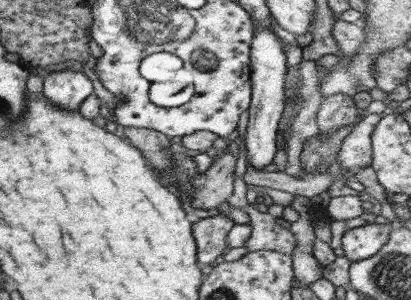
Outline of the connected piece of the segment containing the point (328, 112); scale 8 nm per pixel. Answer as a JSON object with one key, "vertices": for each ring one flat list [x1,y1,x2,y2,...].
{"vertices":[[331,94,322,98,316,111,316,124,319,136,332,136,339,128,355,122,358,108,349,94]]}

